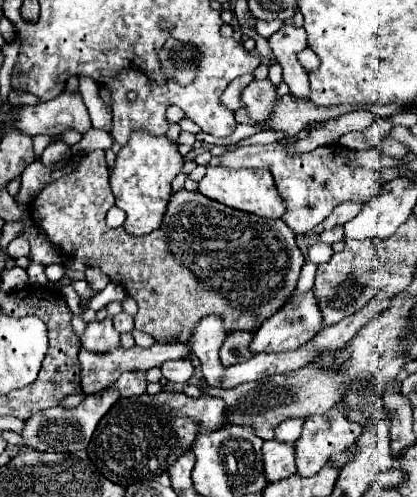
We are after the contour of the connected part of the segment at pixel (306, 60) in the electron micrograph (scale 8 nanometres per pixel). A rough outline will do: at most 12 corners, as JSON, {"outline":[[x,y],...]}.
{"outline":[[307,47],[299,53],[299,63],[307,71],[317,69],[319,57]]}

